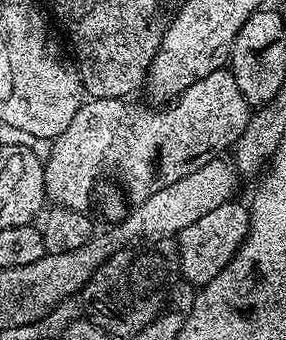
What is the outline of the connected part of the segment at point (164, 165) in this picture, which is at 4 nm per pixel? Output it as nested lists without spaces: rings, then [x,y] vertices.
[[[229,68],[217,69],[212,71],[212,75],[204,75],[204,79],[192,83],[192,87],[185,89],[173,103],[165,107],[141,109],[138,105],[126,104],[130,103],[117,97],[83,100],[72,123],[64,127],[59,137],[53,138],[50,154],[44,159],[44,187],[47,198],[54,201],[57,208],[89,210],[96,193],[94,180],[105,169],[118,165],[122,167],[121,184],[125,196],[134,203],[148,199],[148,195],[156,195],[156,191],[168,187],[168,183],[176,183],[176,179],[184,179],[184,175],[192,175],[208,162],[219,160],[225,154],[222,153],[225,149],[226,152],[233,150],[240,135],[244,135],[244,127],[248,127],[252,112],[252,107],[240,93],[240,87],[236,87],[236,78]]]

